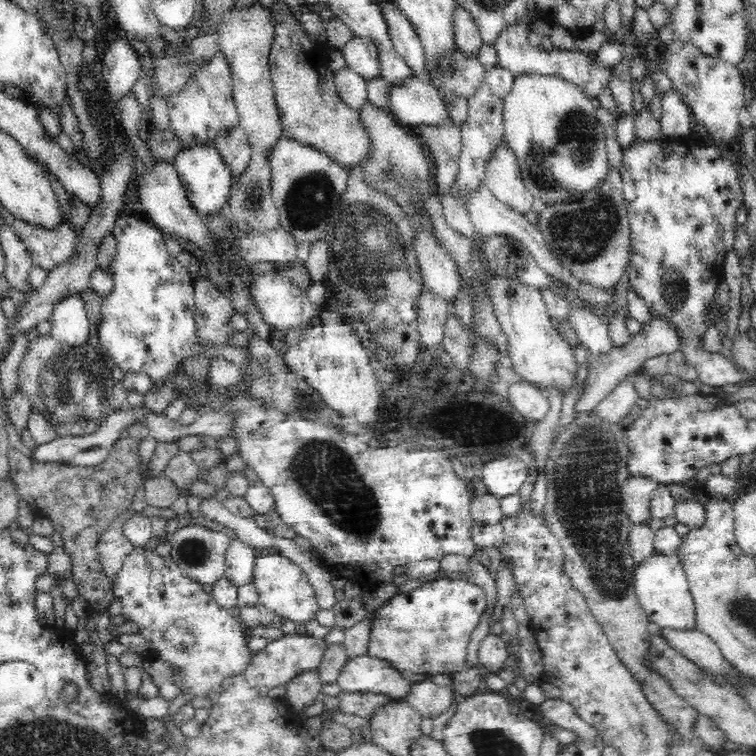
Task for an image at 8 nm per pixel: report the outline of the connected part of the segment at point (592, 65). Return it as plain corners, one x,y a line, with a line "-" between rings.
526,23
517,24
514,27
508,27
493,45
498,53
499,64
514,74
522,75
526,72
542,73
542,76
558,76
561,80
566,80
574,84
579,91
585,93
589,100
598,98
603,94
604,89
609,87
609,81
612,77
611,67
606,67
596,60
592,60
586,53
578,50
562,50
544,48
534,48
529,43
528,29

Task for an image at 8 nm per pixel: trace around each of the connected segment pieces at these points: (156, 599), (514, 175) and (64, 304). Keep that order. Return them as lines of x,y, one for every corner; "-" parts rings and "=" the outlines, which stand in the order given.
136,546
124,561
114,580
114,599
122,602
121,615
138,625
139,634
151,644
154,657
179,668
177,680
182,692
202,698
215,695
226,677
234,676
246,668
254,655
248,646
250,635
247,629
238,618
232,617
210,594
204,592
200,584
185,576
170,555
160,556
155,550
=
505,145
494,155
485,168
484,182
498,200
525,215
532,208
535,197
526,188
518,160
=
80,293
67,296
56,304
49,321
51,335
66,347
75,349
88,342
91,322

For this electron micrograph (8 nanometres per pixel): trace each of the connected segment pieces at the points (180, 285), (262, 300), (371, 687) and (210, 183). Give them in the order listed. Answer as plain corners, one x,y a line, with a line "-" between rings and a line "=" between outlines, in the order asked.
120,216
112,232
116,236
117,251
107,270
114,286
102,296
101,315
97,336
100,348
106,348
115,365
124,374
136,372
148,374
154,384
164,384
174,373
184,358
202,354
198,335
195,334
194,310
195,292
192,277
187,267
182,266
177,257
170,256
164,243
166,234
153,226
144,216
=
276,272
270,273
269,276
255,274
250,286
250,296
252,296
252,304
258,308
264,322
280,332
298,330
303,325
310,325
311,318
319,309
319,306
310,302
303,289
290,283
288,277
280,276
=
366,654
349,659
336,683
342,692
372,692
400,700
410,694
412,681
403,672
388,667
388,663
=
198,147
194,150
181,152
175,157
172,163
184,185
184,193
188,197
188,203
192,203
195,213
198,216
216,216
229,201
232,184
232,175
226,170
226,166
219,159
215,147

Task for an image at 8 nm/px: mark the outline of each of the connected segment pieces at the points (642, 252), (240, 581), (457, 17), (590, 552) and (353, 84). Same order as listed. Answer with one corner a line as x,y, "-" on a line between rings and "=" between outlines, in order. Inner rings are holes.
663,138
652,141
634,139
630,148
624,150
624,160
618,168
631,227
630,286
644,300
654,319
662,319
667,326
676,328
680,337
678,350
682,350
688,365
694,366
699,380
710,386
743,384
744,378
749,376
733,360
701,347
710,324
709,306
723,279
722,260
726,252
733,249
734,236
739,227
735,217
738,208
743,205
743,190
738,166
722,148
710,144
686,147
686,144
=
231,539
225,555
226,577
240,588
252,582
254,568
256,568
256,551
238,539
=
457,6
454,11
454,32
457,48
466,55
477,56
484,44
474,17
464,7
=
595,414
580,415
567,424
564,431
554,438
553,446
549,451
549,457
545,464
545,480
547,481
545,517
548,520
549,529
559,538
566,564
563,570
574,582
574,588
582,592
589,602
590,611
596,616
598,624
606,632
606,637
614,644
617,655
621,661
637,676
644,684
646,697
664,720
673,724
678,732
695,742
692,726
698,716
698,712
690,707
680,696
676,696
670,686
663,682
662,677
650,667
646,666
647,640
644,634
651,631
652,624
649,616
640,607
635,586
635,562
629,551
628,535
630,534
632,522
628,518
623,505
621,488
628,480
626,470
626,458
628,456
626,442
626,428
623,425
612,425
=
350,67
335,73
335,84
342,101
352,109
360,110
368,102
368,82

